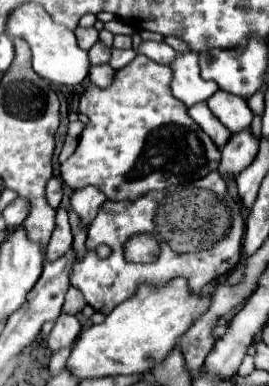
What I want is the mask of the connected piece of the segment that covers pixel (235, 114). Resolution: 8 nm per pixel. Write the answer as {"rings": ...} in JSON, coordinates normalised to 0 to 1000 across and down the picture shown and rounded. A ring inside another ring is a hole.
{"rings":[[[807,233],[792,254],[770,259],[777,285],[814,306],[814,316],[851,337],[851,342],[896,342],[933,326],[941,290],[926,285],[918,264],[903,254],[836,244],[829,233]]]}

